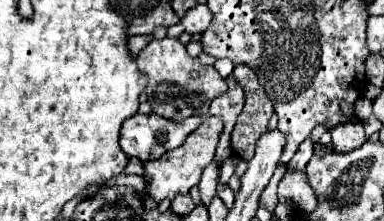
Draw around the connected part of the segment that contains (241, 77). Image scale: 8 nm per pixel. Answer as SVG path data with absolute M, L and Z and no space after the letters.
M236 66L232 74L238 80L238 84L244 88L244 96L246 96L244 110L240 112L238 122L234 126L232 154L242 158L244 162L248 162L254 156L252 148L254 148L256 140L268 128L268 120L274 114L274 108L262 88L262 84L258 82L256 74L248 66Z

